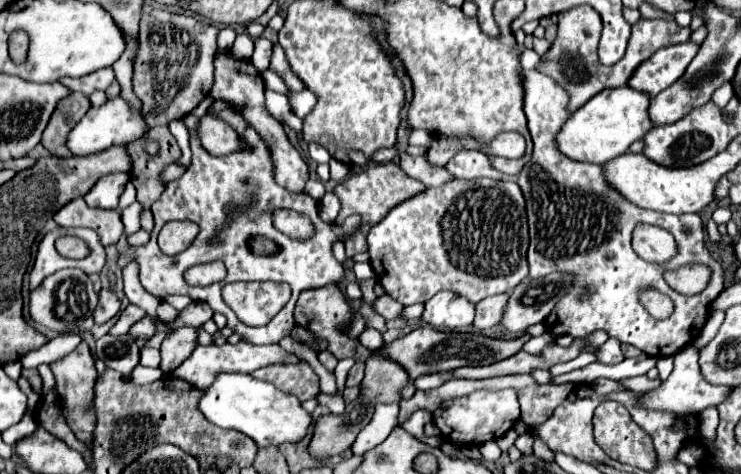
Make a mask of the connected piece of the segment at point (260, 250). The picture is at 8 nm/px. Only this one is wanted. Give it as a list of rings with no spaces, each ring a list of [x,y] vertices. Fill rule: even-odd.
[[[252,238],[250,250],[254,254],[272,254],[272,250],[276,250],[276,246],[272,246],[272,242],[268,242],[266,238]]]

